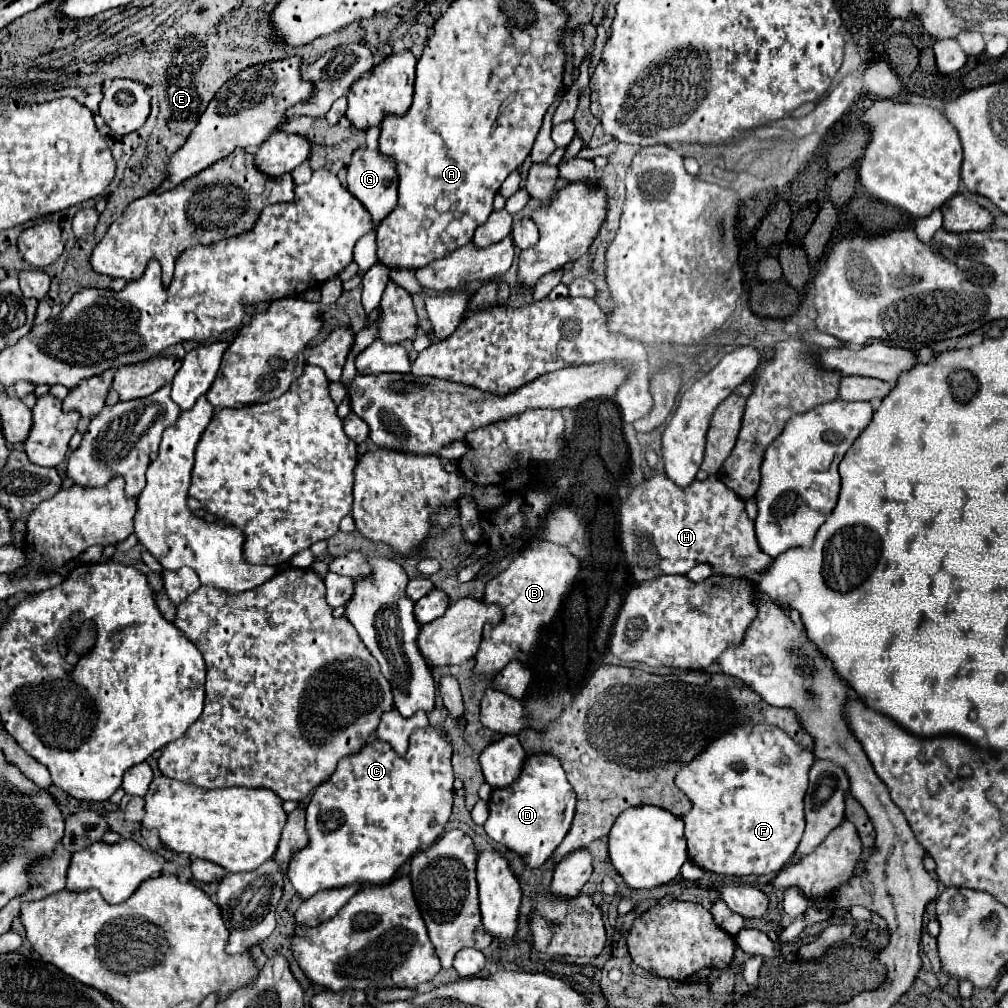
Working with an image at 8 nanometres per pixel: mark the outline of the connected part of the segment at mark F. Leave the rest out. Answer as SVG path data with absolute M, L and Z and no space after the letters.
M742 723L718 735L708 743L692 763L686 763L674 783L692 803L688 815L682 817L686 829L690 861L704 871L720 875L764 875L778 871L794 853L804 833L804 795L808 789L808 771L816 761L810 749L800 747L788 733L772 725Z

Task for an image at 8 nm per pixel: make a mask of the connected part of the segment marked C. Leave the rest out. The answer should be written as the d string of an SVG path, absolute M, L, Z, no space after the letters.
M432 725L416 729L410 735L406 755L396 755L392 747L380 739L366 743L356 755L340 759L334 775L324 781L306 805L308 845L300 849L288 863L288 879L302 899L322 889L342 887L348 883L388 883L396 869L414 853L428 849L444 831L452 813L454 775L452 775L452 743L446 731Z

